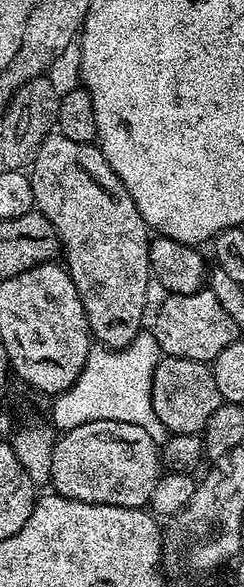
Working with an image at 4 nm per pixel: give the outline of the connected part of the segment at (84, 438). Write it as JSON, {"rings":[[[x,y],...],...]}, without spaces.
{"rings":[[[95,420],[94,423],[70,425],[51,450],[49,482],[56,493],[87,504],[111,504],[123,508],[145,508],[159,477],[159,446],[135,424],[119,420]]]}

